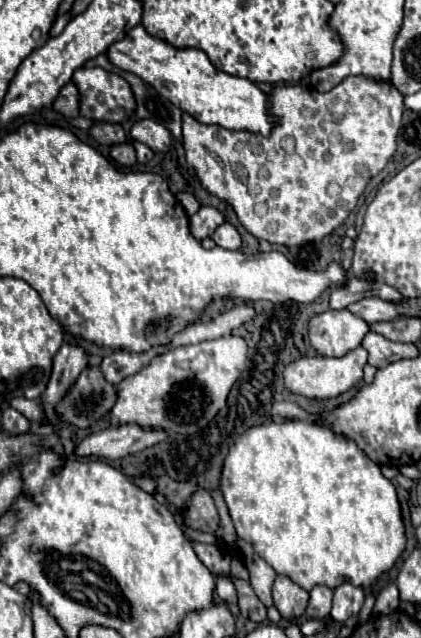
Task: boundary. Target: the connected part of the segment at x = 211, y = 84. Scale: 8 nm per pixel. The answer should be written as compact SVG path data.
M141 24L131 28L123 40L113 42L107 48L107 58L113 66L143 78L163 98L201 124L219 124L229 130L251 130L265 136L275 124L275 118L265 112L267 94L261 92L251 80L217 70L203 50L175 48L169 42L151 36Z

